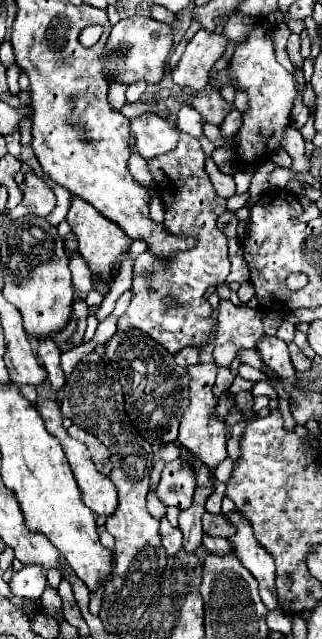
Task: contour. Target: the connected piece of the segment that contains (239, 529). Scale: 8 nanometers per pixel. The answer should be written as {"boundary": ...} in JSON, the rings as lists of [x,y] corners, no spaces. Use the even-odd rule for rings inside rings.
{"boundary":[[[232,512],[226,518],[236,526],[236,534],[230,538],[230,542],[236,546],[240,562],[260,582],[260,598],[266,608],[276,610],[276,568],[272,556],[266,554],[266,550],[256,542],[250,522],[240,512]]]}

